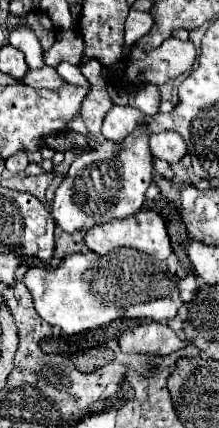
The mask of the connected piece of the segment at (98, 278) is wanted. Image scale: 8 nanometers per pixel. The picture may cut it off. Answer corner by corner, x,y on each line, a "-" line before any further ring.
120,247
106,257
92,251
74,253
64,257
56,269
30,267
22,281
34,297
36,313
50,325
58,325
66,335
76,335
114,319
170,319
182,305
176,275
136,249

